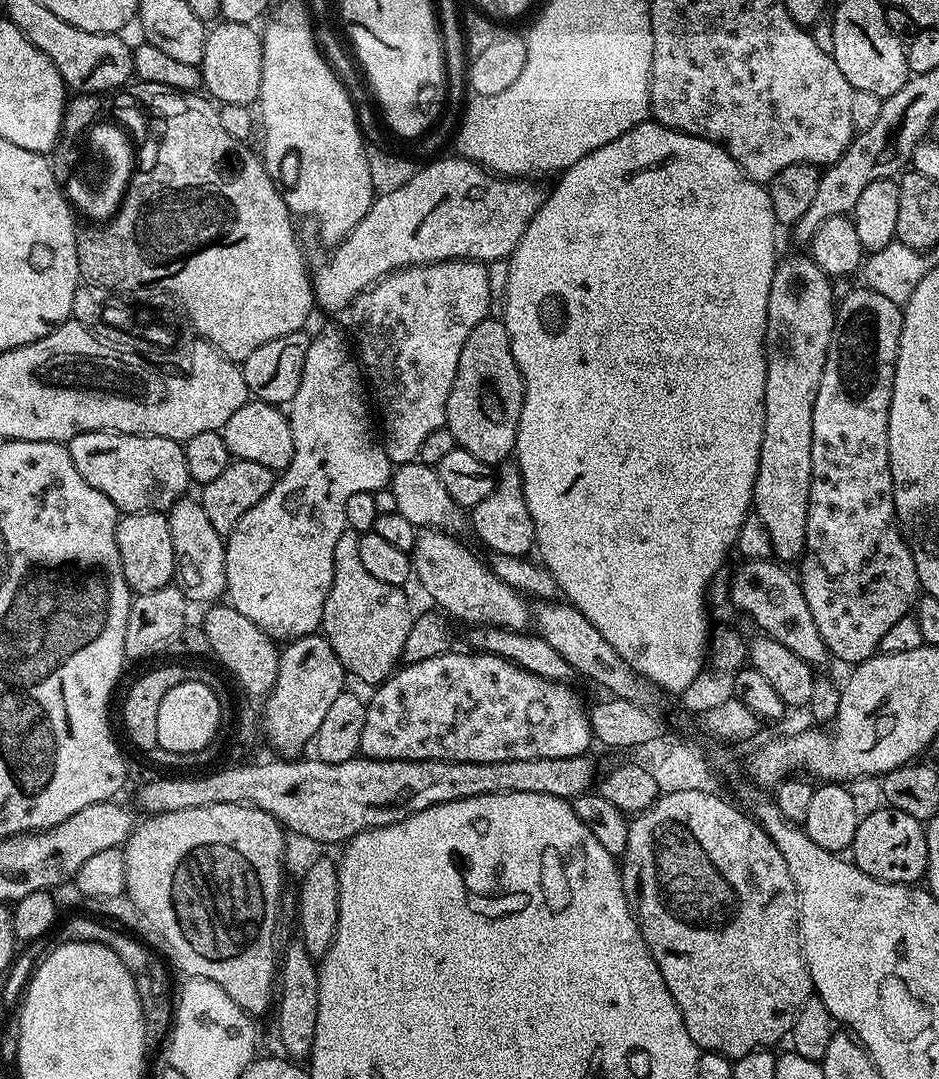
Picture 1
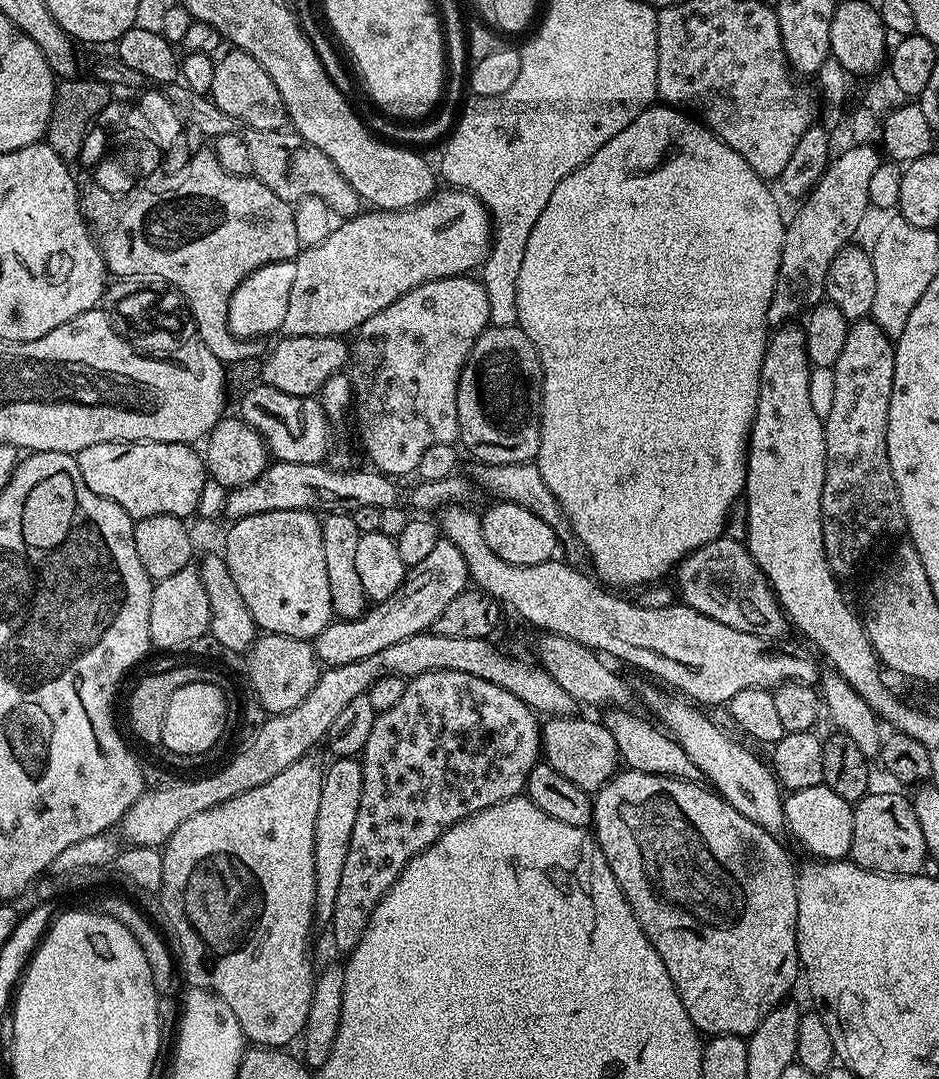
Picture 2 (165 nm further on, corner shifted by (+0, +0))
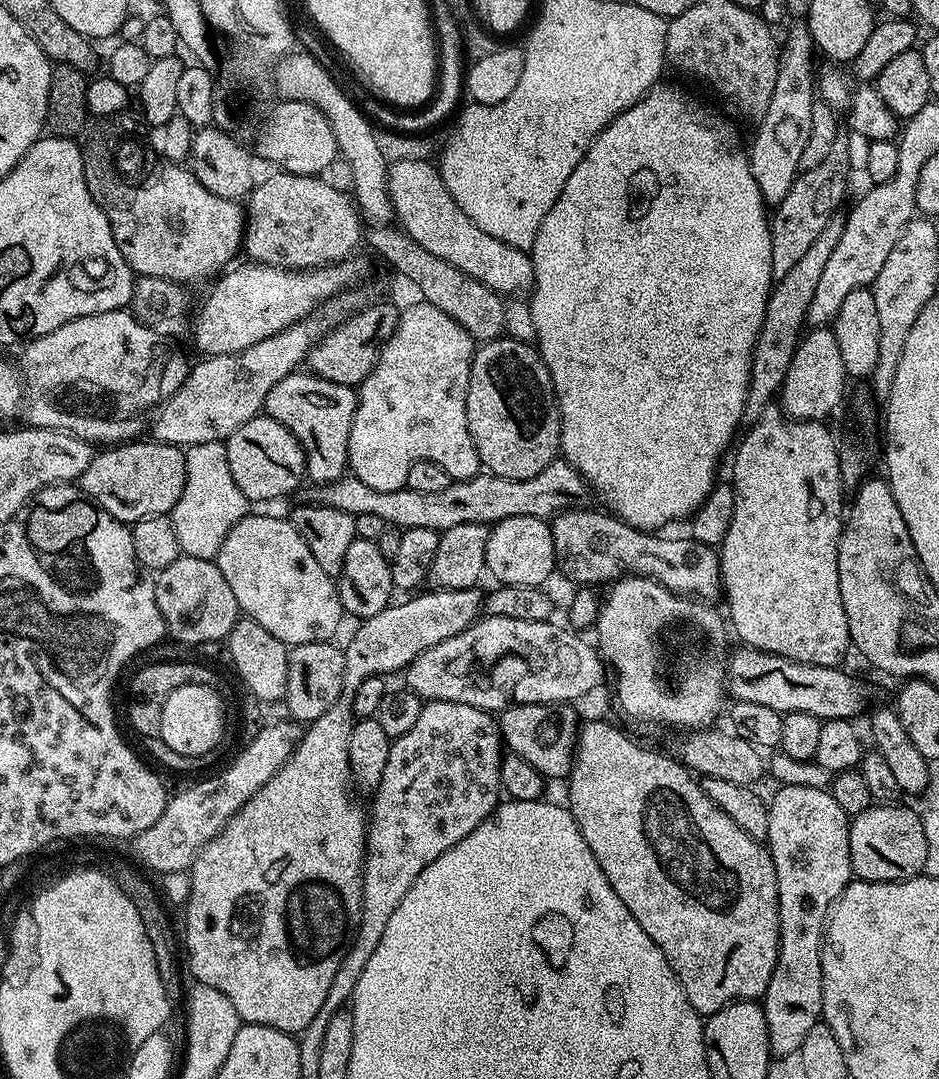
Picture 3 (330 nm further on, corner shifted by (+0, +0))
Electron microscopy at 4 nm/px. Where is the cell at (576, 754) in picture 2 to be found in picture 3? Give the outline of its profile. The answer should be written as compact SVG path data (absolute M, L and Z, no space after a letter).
M511 704L499 713L500 739L511 755L521 756L548 780L564 780L572 770L578 739L578 719L572 706Z

